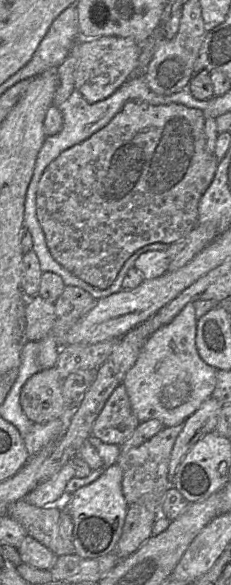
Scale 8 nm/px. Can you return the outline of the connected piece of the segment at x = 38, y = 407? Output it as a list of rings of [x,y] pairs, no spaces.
[[[53,367],[32,375],[20,392],[20,404],[29,420],[44,424],[60,419],[68,428],[78,401],[66,401],[62,394],[62,377]]]

